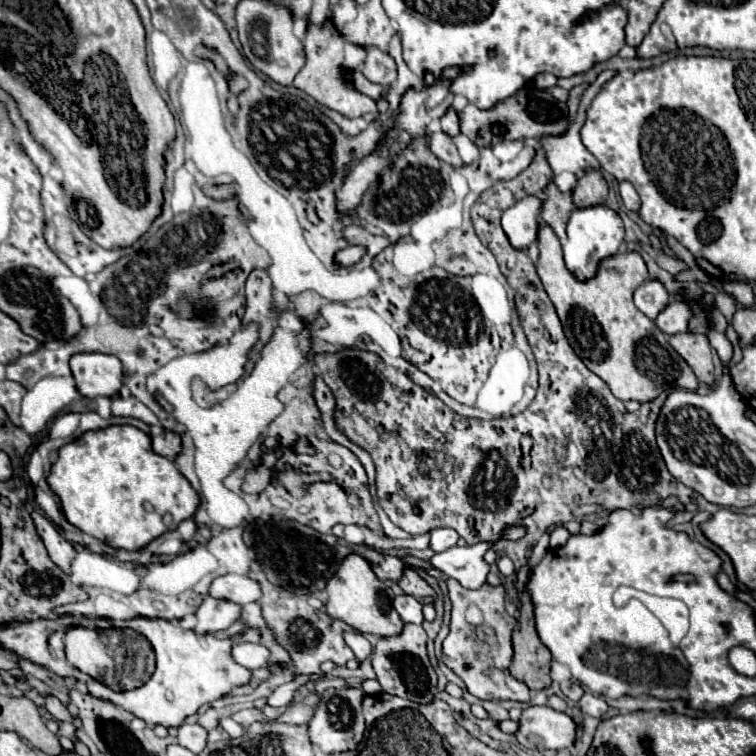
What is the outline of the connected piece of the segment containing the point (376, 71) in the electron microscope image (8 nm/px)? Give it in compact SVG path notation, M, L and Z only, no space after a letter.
M376 46L366 48L366 60L362 66L362 74L376 84L390 86L396 80L396 64L390 54L378 50Z

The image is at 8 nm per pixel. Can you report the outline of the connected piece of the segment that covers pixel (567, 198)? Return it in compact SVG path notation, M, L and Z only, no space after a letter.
M548 182L544 194L546 194L546 198L544 198L542 210L540 210L542 220L546 224L550 224L554 228L554 232L558 234L560 242L564 242L566 240L566 222L570 220L570 214L574 210L572 194L560 192L554 182Z

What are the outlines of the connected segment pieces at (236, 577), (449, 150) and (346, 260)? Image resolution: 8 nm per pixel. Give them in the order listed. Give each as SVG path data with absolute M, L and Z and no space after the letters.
M226 574L220 576L212 582L210 586L210 596L214 598L226 598L238 604L248 604L254 602L262 596L262 588L256 580L240 574Z
M432 132L428 134L428 146L430 150L444 162L448 162L450 166L462 166L462 158L458 156L458 150L452 142L452 138L444 132Z
M352 244L352 246L348 246L348 248L338 250L338 254L334 256L334 266L336 266L336 268L354 266L358 260L364 258L364 254L366 254L366 248L364 248L364 246Z

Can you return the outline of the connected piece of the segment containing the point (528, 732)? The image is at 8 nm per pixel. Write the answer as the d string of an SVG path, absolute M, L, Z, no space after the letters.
M530 706L520 716L520 728L516 740L524 748L538 750L562 750L574 744L576 724L574 720L550 706Z

